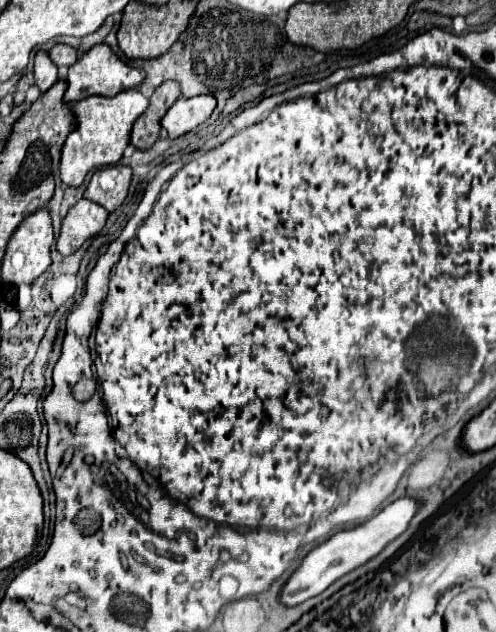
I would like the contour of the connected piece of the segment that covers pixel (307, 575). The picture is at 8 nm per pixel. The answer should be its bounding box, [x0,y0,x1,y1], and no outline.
[278,497,418,607]

